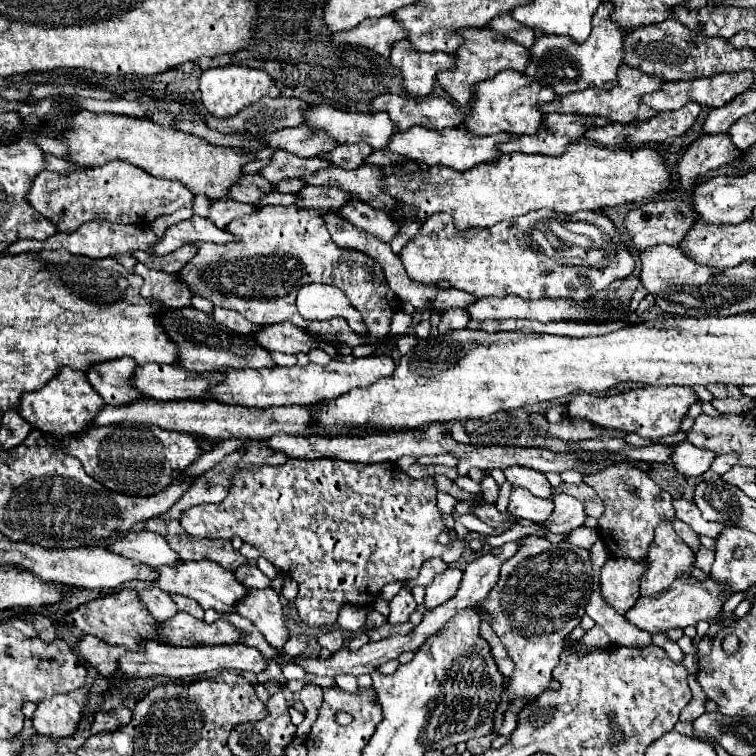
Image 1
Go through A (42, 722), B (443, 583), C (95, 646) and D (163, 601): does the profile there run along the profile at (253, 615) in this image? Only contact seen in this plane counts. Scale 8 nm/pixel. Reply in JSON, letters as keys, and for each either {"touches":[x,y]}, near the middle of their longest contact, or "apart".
{"A":"apart","B":"apart","C":"apart","D":"apart"}

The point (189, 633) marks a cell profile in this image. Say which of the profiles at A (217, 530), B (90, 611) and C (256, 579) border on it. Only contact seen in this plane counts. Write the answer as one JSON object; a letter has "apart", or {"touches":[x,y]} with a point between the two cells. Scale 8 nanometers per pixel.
{"A":"apart","B":{"touches":[158,630]},"C":"apart"}

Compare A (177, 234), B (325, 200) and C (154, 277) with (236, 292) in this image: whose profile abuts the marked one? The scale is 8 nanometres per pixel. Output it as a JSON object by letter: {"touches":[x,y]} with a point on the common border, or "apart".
{"A":{"touches":[217,242]},"B":{"touches":[310,208]},"C":{"touches":[184,284]}}

